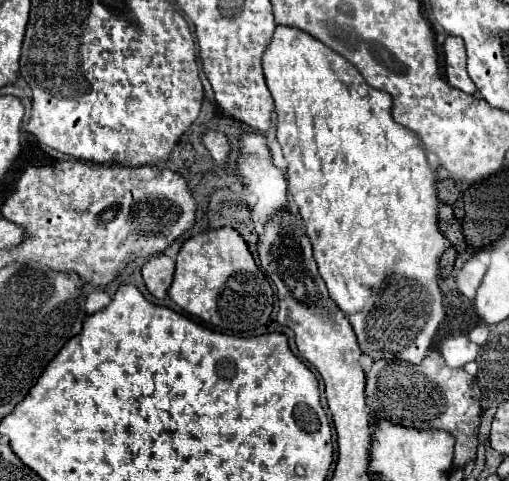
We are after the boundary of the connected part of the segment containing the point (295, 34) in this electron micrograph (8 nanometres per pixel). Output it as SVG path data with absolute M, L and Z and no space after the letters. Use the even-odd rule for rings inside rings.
M276 26L274 36L270 44L264 50L262 56L262 66L264 66L264 76L266 84L272 92L272 98L276 102L276 114L278 114L278 142L282 146L284 158L288 162L288 192L294 196L294 202L300 210L300 216L306 224L308 238L314 246L314 258L318 262L318 272L322 280L326 282L328 294L332 302L342 308L346 314L348 322L352 324L360 350L368 354L372 360L406 360L412 364L420 364L426 356L426 352L432 346L432 340L436 336L438 324L444 318L444 308L442 308L442 294L438 288L438 260L444 250L444 236L438 230L438 194L436 194L436 174L430 168L426 160L426 152L422 148L422 142L414 132L408 128L402 128L400 124L394 122L390 116L392 100L386 92L370 88L360 72L340 54L336 54L332 48L316 40L314 36L306 34L304 30L290 28L290 26Z

